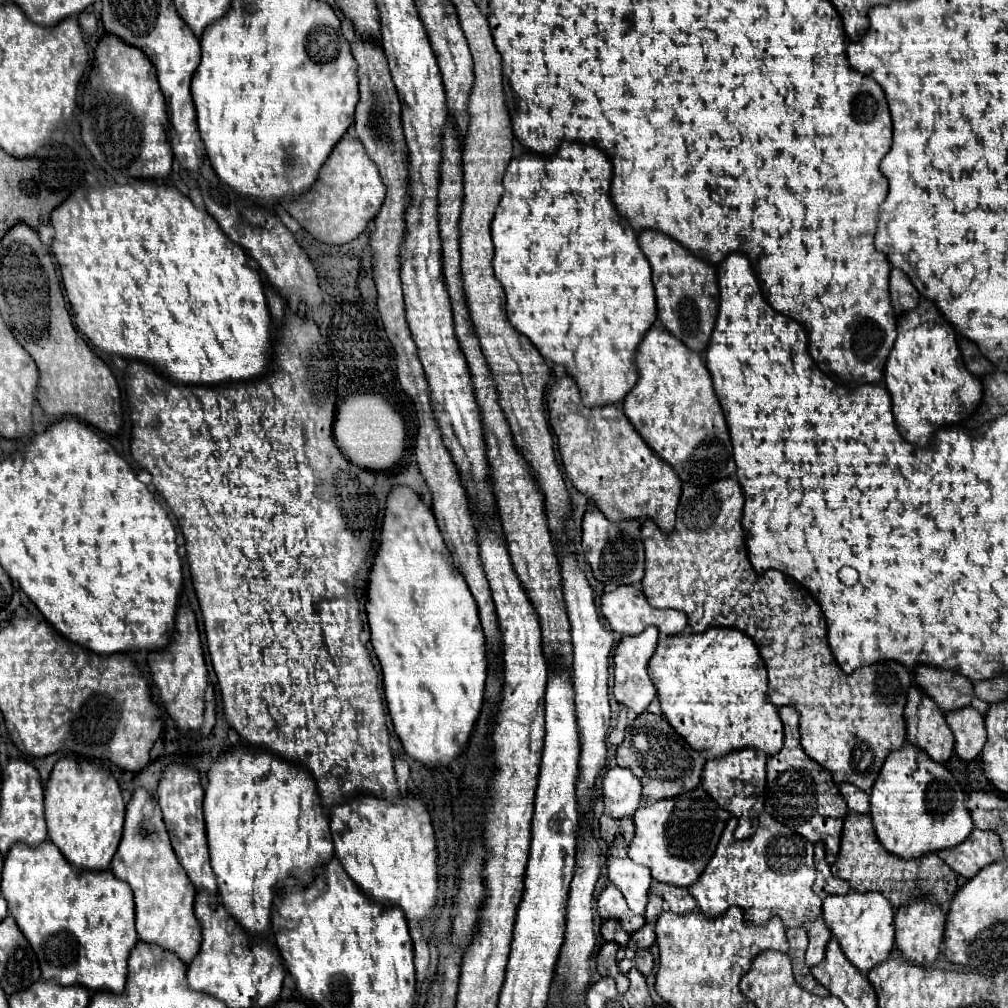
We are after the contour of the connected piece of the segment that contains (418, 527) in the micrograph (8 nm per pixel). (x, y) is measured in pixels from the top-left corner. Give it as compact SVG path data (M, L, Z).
M395 487L387 499L381 547L377 551L366 590L371 645L381 663L387 709L405 753L425 767L451 765L467 749L483 707L485 691L485 633L477 603L465 579L453 565L451 553L437 529L433 511L407 487Z

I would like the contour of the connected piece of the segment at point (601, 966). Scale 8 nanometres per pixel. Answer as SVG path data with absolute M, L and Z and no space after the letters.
M605 943L597 955L597 971L605 977L613 977L617 979L617 975L621 973L619 967L617 967L617 961L615 961L615 955L617 955L617 945L615 943Z

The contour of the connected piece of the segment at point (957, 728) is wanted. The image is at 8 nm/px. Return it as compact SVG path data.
M973 707L949 711L945 717L955 735L955 753L965 761L975 759L987 741L985 717Z

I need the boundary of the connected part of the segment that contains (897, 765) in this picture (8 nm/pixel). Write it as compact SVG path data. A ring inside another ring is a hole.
M911 743L887 755L871 789L871 819L881 845L903 859L949 849L973 831L959 783L943 763L931 761L923 749Z

